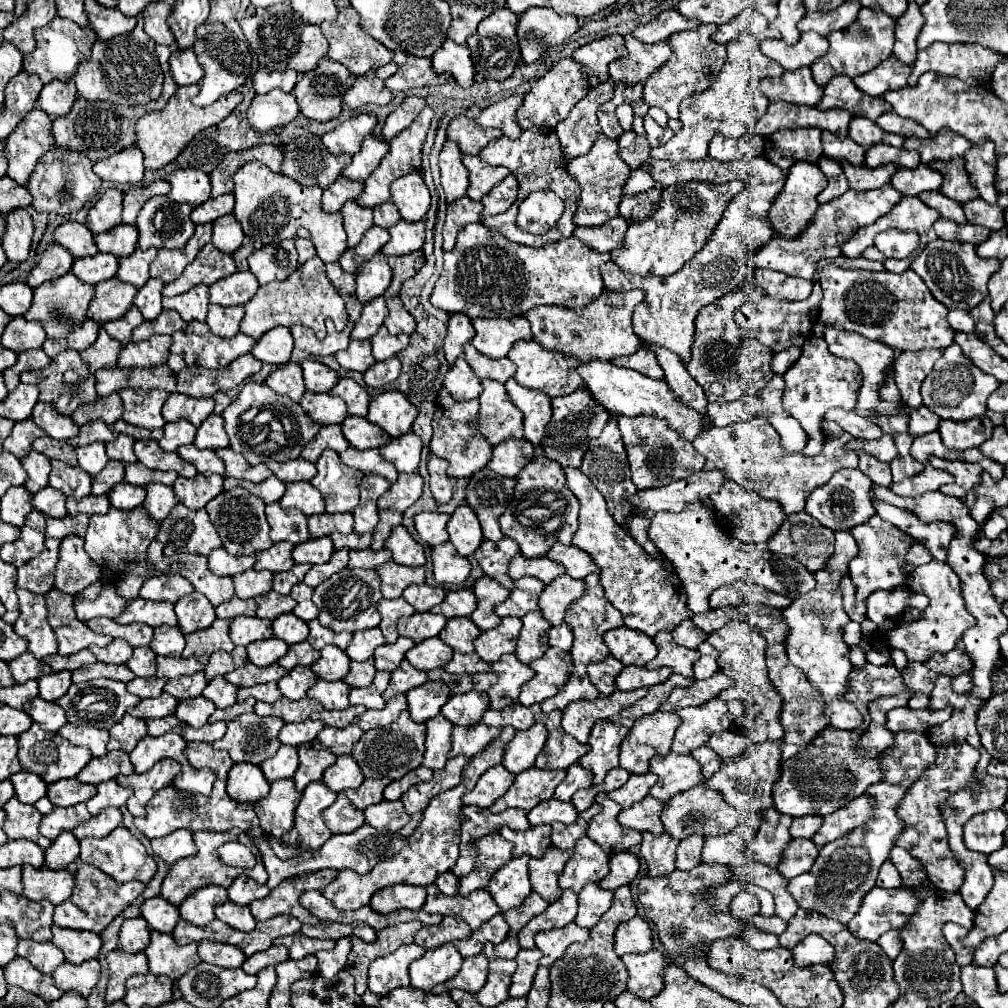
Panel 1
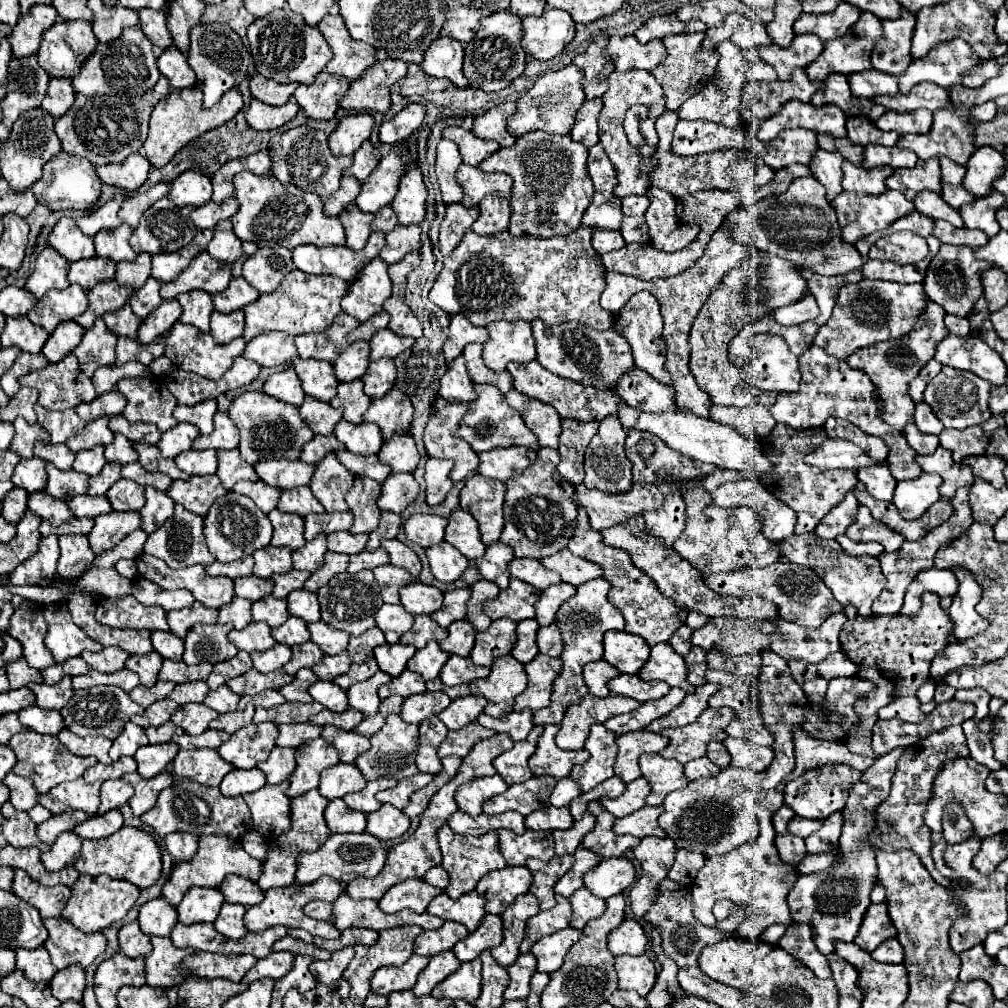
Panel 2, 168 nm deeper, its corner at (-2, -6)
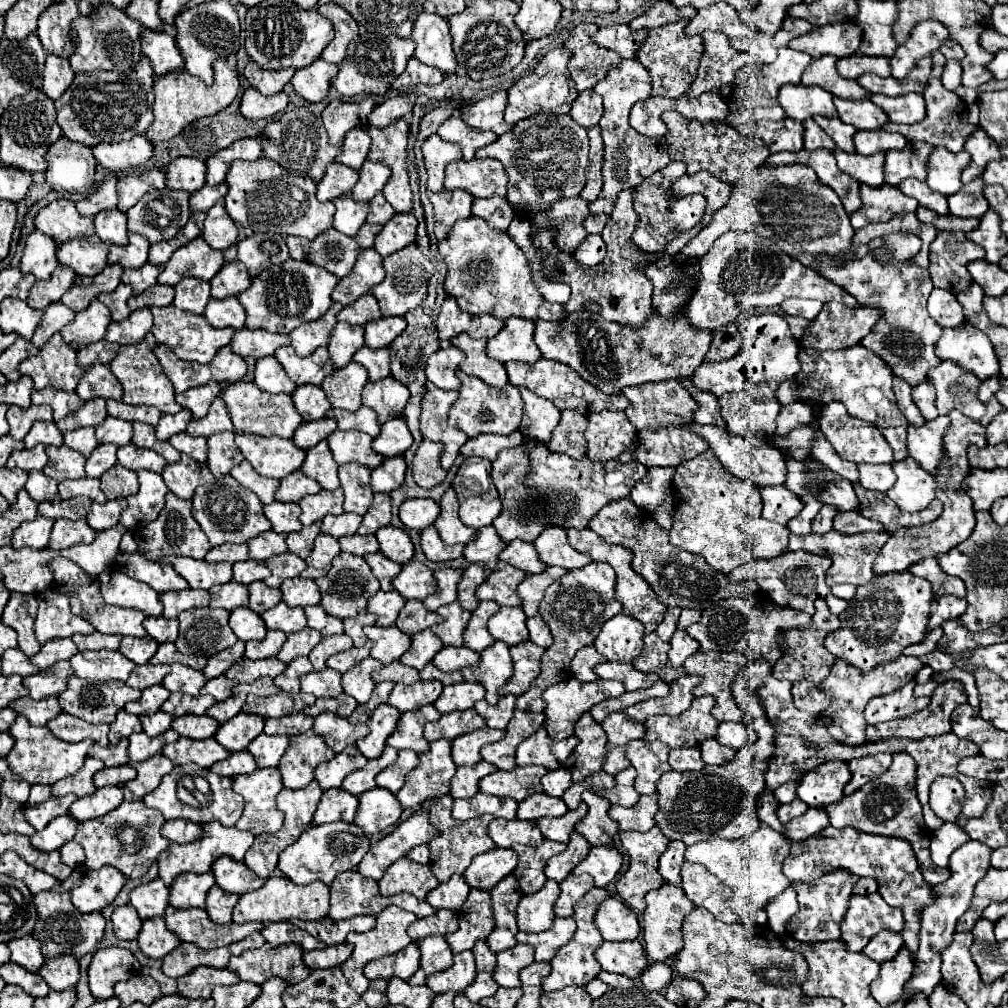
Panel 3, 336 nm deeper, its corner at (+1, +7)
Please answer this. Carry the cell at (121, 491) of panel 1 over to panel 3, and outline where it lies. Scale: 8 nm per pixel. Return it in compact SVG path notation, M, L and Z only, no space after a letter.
M118 463L110 471L106 471L100 477L100 481L102 481L102 491L106 499L130 497L138 491L138 475Z

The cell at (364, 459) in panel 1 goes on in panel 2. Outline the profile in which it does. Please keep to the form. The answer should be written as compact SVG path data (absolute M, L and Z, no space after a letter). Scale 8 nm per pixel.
M337 450L335 454L337 454L339 462L355 476L367 476L367 478L373 478L375 482L383 484L385 478L391 474L389 464L381 464L377 456L357 456L347 450Z

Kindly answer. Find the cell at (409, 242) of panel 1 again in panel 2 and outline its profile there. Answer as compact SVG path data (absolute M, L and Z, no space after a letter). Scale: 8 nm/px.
M397 224L397 228L393 228L387 234L387 244L379 256L387 264L395 264L395 262L403 260L407 254L417 252L419 248L421 248L421 228Z

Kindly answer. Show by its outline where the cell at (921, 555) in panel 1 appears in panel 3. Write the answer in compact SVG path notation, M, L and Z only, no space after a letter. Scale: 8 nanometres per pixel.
M958 409L950 411L950 419L952 419L952 423L950 423L950 427L946 429L946 435L944 435L942 467L938 467L938 471L934 475L934 479L936 479L936 499L944 505L944 511L932 523L926 523L926 525L920 525L920 527L908 527L908 529L902 527L896 533L892 533L892 537L888 539L888 543L882 547L880 555L874 561L874 573L878 573L878 575L900 573L900 571L906 571L908 567L912 567L914 563L920 563L926 557L938 557L942 553L948 553L958 543L966 541L970 537L970 533L974 531L976 519L974 519L974 511L972 511L972 499L962 491L960 483L970 473L966 449L968 449L968 445L986 447L986 437L984 437L986 431L978 421L964 417Z

